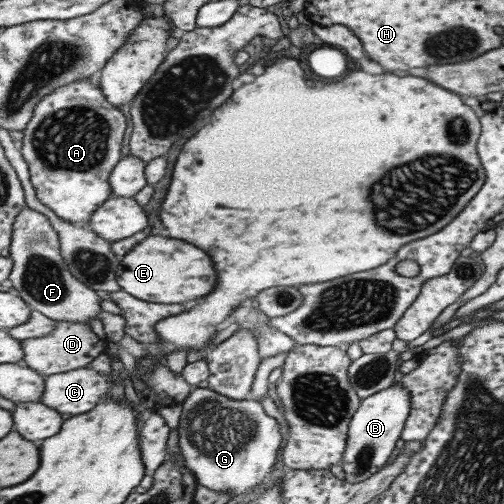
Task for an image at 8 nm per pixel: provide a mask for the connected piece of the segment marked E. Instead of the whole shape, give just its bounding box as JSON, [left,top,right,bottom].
[117,235,217,304]

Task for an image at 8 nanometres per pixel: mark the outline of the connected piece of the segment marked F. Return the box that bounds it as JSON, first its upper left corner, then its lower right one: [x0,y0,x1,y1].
[9,207,103,324]

